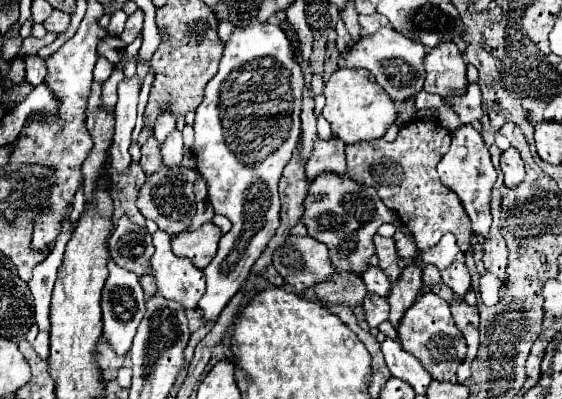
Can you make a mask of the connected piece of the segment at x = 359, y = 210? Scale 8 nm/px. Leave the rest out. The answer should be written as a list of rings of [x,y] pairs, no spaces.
[[[323,173],[311,183],[301,221],[309,229],[311,237],[329,247],[329,257],[337,271],[355,271],[357,275],[367,271],[369,259],[375,255],[373,235],[377,227],[381,223],[393,223],[397,227],[401,225],[395,211],[383,205],[373,187],[361,187],[351,179],[339,177],[335,173]]]

